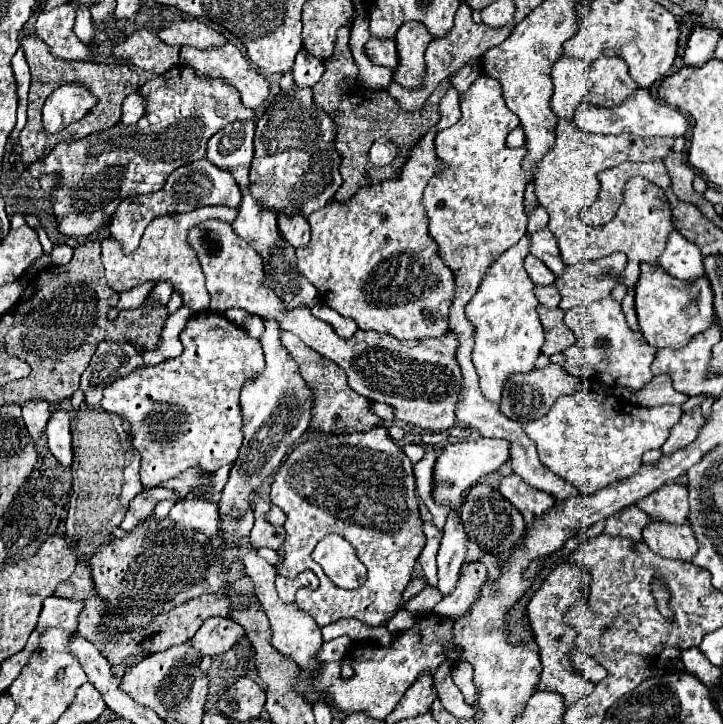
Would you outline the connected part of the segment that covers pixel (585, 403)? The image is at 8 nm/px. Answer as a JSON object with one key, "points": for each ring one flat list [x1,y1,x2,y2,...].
{"points":[[580,390,570,396,560,396,544,418,528,422,524,430,534,440,540,462,545,467,562,476,566,482,574,484,582,494,594,494,596,490,604,488,610,482,636,474,636,470,640,470,642,466,642,454,654,448,662,448,662,444,668,440,672,426,680,422,680,414,682,414,680,406,668,404,658,408,644,408,622,404,616,396,602,396,590,390]]}

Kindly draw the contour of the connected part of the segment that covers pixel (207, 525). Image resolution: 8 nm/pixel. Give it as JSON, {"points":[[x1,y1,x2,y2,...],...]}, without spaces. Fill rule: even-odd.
{"points":[[186,498,172,506,172,522,186,524,196,532,214,536,218,532,218,504,204,498]]}

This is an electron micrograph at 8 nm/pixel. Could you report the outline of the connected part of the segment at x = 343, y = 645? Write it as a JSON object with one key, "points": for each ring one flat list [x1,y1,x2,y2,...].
{"points":[[340,636,340,638,334,638,330,642,324,642,324,648,320,650,320,660,322,662,338,662,342,660,342,656,346,654,350,646,350,638,348,636]]}

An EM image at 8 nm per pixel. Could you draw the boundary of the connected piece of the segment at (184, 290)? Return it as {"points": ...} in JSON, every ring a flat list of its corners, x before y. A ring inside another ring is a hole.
{"points":[[204,206,204,208,196,208,192,212,186,214,168,214,168,216,160,216,154,218,146,230,144,236,140,240,140,246,132,252,132,254,124,254,122,248,118,246,116,240,106,238,102,240,102,264,106,268,106,280,108,284,118,292,128,292,144,282,170,282,174,286,176,292,180,292,182,296,182,304,188,306,192,310,192,314,200,314,204,310,210,310,208,302,210,302,210,294,204,286,204,272,202,266,196,258,196,252,188,246,188,230,192,230,192,226,198,226,204,220,216,218,222,222,232,224,236,220,238,208,230,208,230,206]]}

